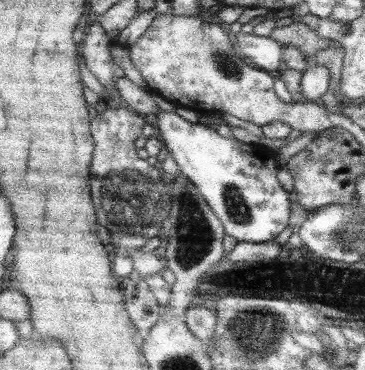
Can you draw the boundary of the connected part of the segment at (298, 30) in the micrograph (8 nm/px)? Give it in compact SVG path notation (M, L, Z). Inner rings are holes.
M295 21L283 27L274 28L269 37L280 43L282 48L290 45L300 49L305 56L315 55L322 49L332 47L332 40L319 37L317 32L314 32L306 23Z

